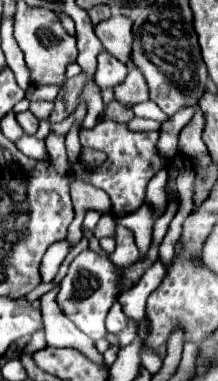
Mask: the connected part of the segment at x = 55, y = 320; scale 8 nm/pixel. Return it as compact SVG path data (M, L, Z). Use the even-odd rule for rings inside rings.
M54 285L48 293L40 297L44 329L46 329L46 345L48 347L70 347L70 349L80 351L84 357L96 363L98 361L102 363L102 355L96 351L94 341L88 335L84 335L64 313L60 313L56 295L58 295L58 285Z

